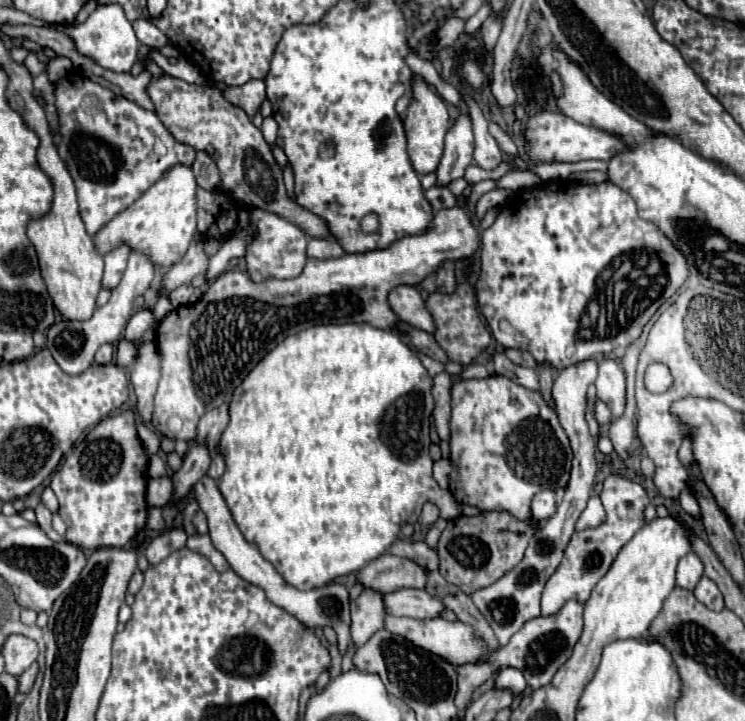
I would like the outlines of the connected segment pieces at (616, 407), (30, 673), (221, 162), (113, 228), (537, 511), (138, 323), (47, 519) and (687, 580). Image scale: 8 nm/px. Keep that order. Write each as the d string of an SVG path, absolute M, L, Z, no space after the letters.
M603 358L599 362L599 376L595 380L597 386L597 398L603 400L613 418L623 416L625 410L625 374L623 368L609 358Z
M37 662L31 664L31 668L27 668L27 672L23 672L23 674L17 678L17 682L19 682L19 692L27 694L27 692L31 690L33 682L35 682L35 676L37 676Z
M161 76L149 82L147 94L155 104L155 114L165 124L165 128L175 136L175 140L189 144L195 150L205 150L207 154L213 156L221 172L223 192L227 196L251 208L261 208L279 214L285 220L295 222L311 238L333 240L323 220L319 220L305 208L299 208L293 200L287 198L283 186L283 172L277 166L261 130L253 126L249 116L239 106L227 102L221 90L213 86L187 84L173 76Z
M175 164L161 180L157 180L141 198L137 198L127 210L123 210L103 232L95 234L95 246L99 254L107 254L119 244L127 244L133 250L147 252L155 264L171 266L183 258L189 242L197 234L197 178L191 166Z
M543 490L543 492L535 494L533 502L531 502L531 514L539 520L551 518L555 514L555 492Z
M145 306L145 308L137 310L137 312L129 318L127 328L125 328L125 338L129 338L129 340L141 338L141 334L143 334L145 330L149 330L153 324L155 324L153 308L147 308L147 306Z
M39 504L39 506L35 508L35 516L37 516L37 522L39 522L41 528L45 528L45 530L51 528L51 512L49 512L43 504Z
M689 552L687 556L683 556L683 560L679 560L677 586L693 590L697 586L697 582L701 580L703 572L705 572L705 566L703 566L701 558L695 552Z

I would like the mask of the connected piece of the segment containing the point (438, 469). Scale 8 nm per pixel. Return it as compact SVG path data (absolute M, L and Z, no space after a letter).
M439 458L433 466L433 476L435 476L435 480L441 488L449 488L449 484L447 484L449 482L449 472L451 472L449 458Z

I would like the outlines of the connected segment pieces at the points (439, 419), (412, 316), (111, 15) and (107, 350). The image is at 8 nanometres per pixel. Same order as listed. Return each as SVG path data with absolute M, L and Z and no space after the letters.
M439 372L433 378L433 400L435 400L435 426L441 440L449 438L449 414L451 414L451 376L447 372Z
M397 286L389 294L389 304L397 316L409 326L425 332L435 332L435 320L425 308L425 300L413 286Z
M99 4L85 22L73 26L67 34L75 42L75 48L79 48L79 52L93 58L97 64L101 64L107 70L129 72L131 66L135 64L139 40L119 4Z
M103 344L95 354L95 362L97 364L111 364L111 360L113 360L113 346L111 344Z

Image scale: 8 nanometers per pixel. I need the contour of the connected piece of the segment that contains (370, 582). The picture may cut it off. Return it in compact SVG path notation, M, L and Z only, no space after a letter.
M383 554L367 564L357 578L365 588L375 588L383 594L403 588L425 588L427 572L407 558Z

